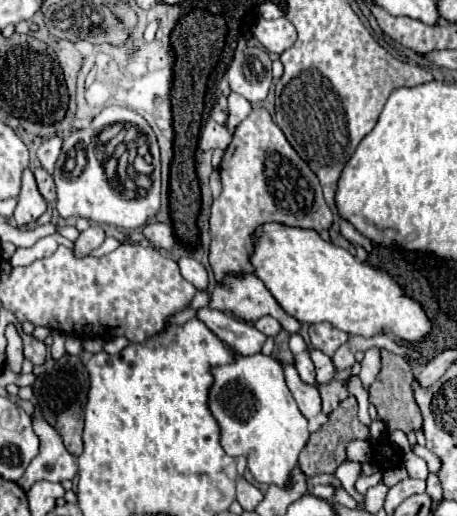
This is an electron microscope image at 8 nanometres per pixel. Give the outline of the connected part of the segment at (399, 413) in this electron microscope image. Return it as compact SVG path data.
M382 350L380 356L382 356L382 368L380 368L378 378L370 386L370 402L378 408L378 414L386 422L388 430L400 428L408 434L412 430L422 428L422 416L420 416L418 404L414 402L414 394L412 394L414 374L412 374L412 368L410 368L408 360L404 360L402 356L390 354L388 350Z

